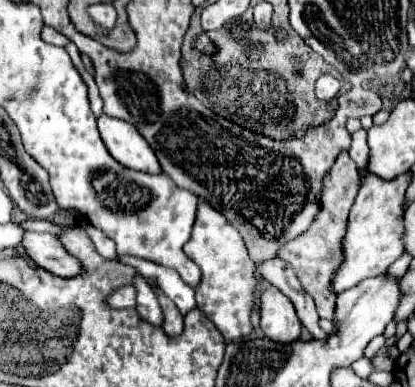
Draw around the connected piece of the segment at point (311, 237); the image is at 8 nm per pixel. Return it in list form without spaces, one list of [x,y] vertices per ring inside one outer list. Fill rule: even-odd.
[[[344,149],[344,151],[340,151],[338,161],[334,161],[334,167],[330,167],[330,171],[326,173],[326,179],[322,181],[320,211],[318,211],[314,223],[310,225],[308,231],[304,231],[296,239],[288,241],[278,251],[278,257],[288,261],[292,265],[292,269],[296,271],[298,281],[302,283],[304,291],[314,299],[318,315],[322,319],[332,319],[332,315],[334,315],[336,295],[330,291],[330,281],[332,281],[330,275],[334,275],[334,271],[338,269],[338,263],[342,261],[340,241],[342,241],[342,235],[346,233],[348,211],[350,211],[352,203],[354,203],[356,193],[358,193],[358,167],[350,159],[348,151]]]

